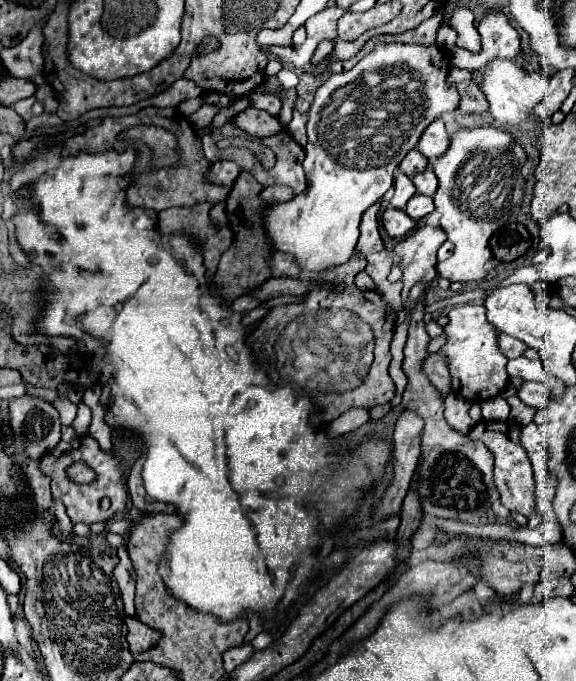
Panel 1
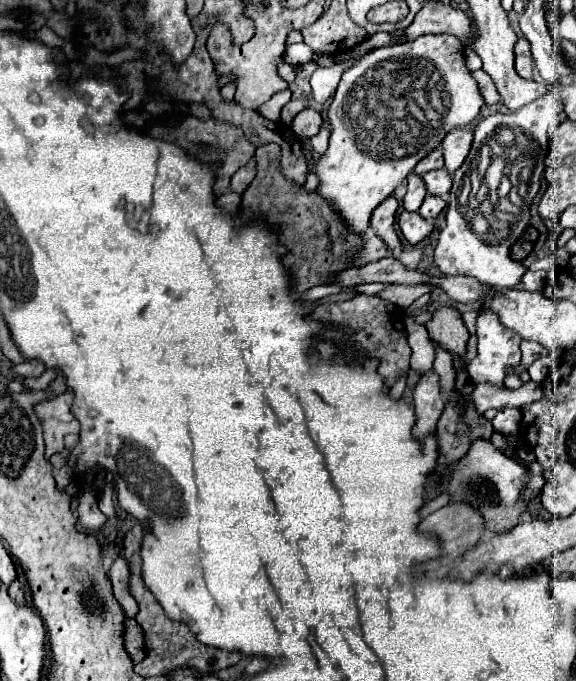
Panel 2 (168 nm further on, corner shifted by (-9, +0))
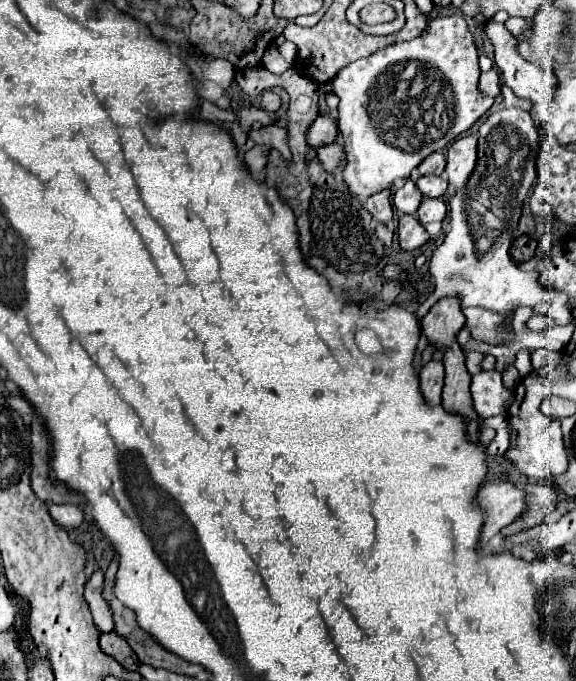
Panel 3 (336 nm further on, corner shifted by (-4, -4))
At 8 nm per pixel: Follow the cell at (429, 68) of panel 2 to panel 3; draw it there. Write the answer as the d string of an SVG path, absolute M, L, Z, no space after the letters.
M461 16L433 18L429 20L427 36L391 44L341 68L331 84L339 96L337 126L343 136L345 162L335 170L335 174L343 178L349 192L355 198L367 200L369 196L391 188L397 178L409 178L409 172L429 154L443 150L473 122L477 122L493 104L493 98L483 96L477 90L479 74L475 40L469 32L467 20Z

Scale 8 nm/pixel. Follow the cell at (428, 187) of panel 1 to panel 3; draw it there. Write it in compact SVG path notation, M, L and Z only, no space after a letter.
M421 176L417 180L417 188L425 198L441 198L447 188L447 180L443 176Z

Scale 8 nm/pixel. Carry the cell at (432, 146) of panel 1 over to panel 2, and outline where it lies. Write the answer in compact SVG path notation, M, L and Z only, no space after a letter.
M458 128L458 130L452 130L444 140L442 140L442 152L444 152L444 160L446 160L446 170L450 174L454 174L462 162L466 160L468 152L470 152L470 146L472 146L472 130L466 130L466 128Z

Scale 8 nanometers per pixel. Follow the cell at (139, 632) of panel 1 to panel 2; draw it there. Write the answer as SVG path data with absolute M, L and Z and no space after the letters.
M134 618L126 620L126 632L124 632L124 648L128 648L128 656L132 658L134 664L138 664L140 660L144 660L144 632L138 626L138 622Z

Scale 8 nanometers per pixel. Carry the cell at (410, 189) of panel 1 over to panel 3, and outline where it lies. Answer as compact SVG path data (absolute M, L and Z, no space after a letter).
M407 180L403 188L399 188L395 194L393 194L393 204L397 208L399 214L415 214L419 204L423 200L423 194L419 192L419 188L415 186L413 180Z

